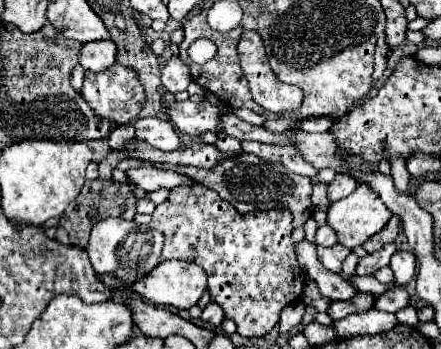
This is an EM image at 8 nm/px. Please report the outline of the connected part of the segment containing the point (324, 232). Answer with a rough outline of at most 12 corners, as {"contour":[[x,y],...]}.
{"contour":[[328,224],[318,228],[316,244],[334,246],[338,242],[334,228]]}

